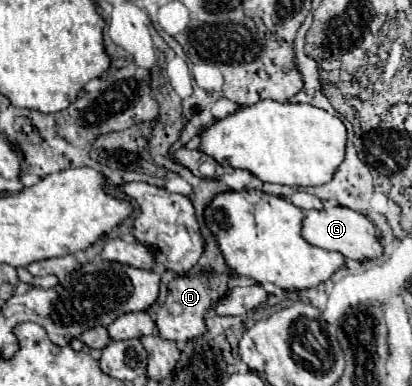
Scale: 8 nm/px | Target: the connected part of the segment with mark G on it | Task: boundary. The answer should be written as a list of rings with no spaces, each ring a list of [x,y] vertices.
[[[326,206],[322,210],[304,210],[302,218],[302,238],[316,248],[340,252],[346,258],[362,260],[362,258],[376,258],[382,254],[382,246],[376,236],[374,224],[360,212],[342,206]]]

